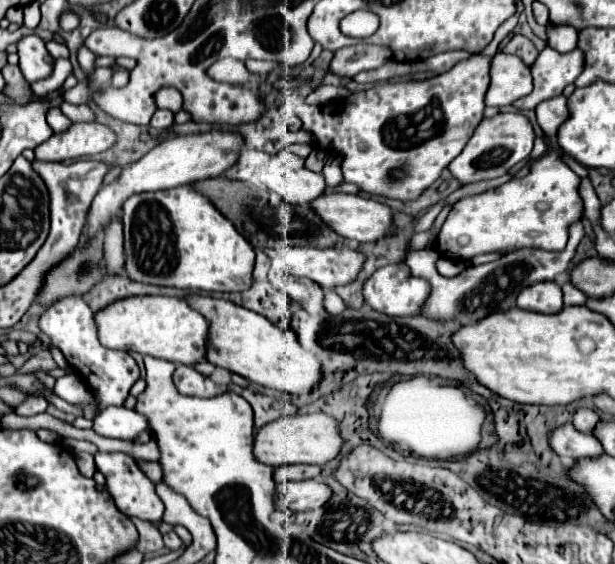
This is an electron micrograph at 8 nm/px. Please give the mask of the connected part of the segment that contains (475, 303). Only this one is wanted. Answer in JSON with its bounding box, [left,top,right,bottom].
[406,221,584,323]

